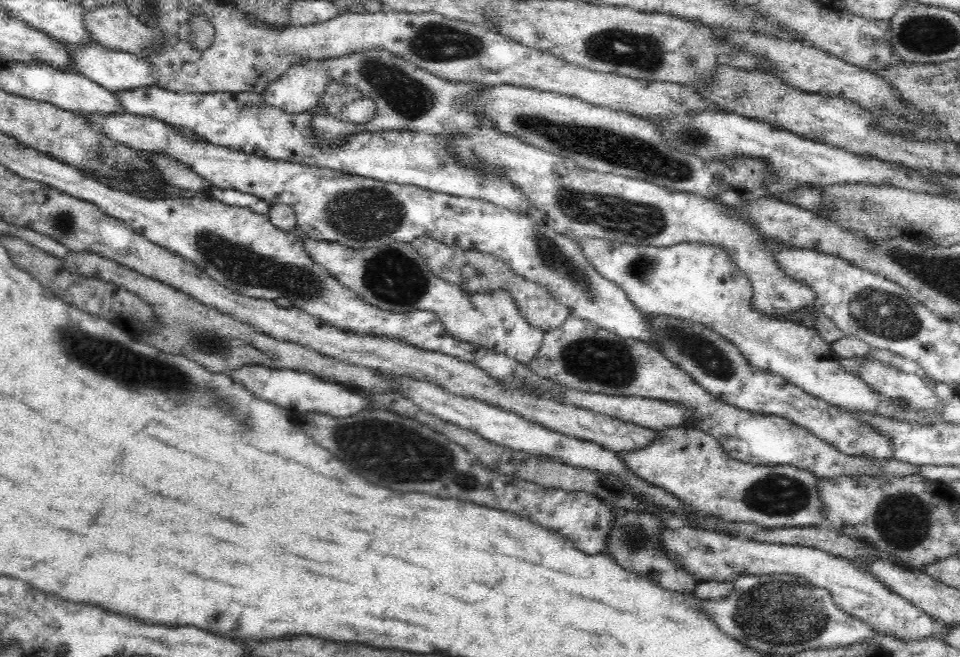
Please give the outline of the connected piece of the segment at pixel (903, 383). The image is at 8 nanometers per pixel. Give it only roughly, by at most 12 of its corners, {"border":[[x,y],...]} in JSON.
{"border":[[862,360],[856,373],[875,392],[902,398],[918,410],[934,406],[917,374],[879,360]]}

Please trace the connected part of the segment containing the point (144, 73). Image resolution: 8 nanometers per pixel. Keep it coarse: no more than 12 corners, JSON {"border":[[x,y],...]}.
{"border":[[94,41],[71,46],[74,72],[114,93],[154,86],[155,70]]}

